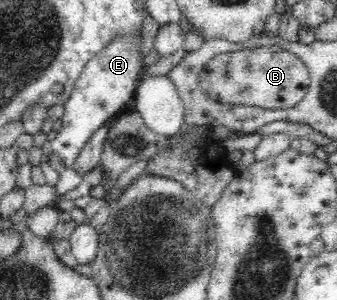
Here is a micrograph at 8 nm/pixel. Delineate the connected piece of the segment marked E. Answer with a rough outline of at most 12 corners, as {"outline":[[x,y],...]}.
{"outline":[[142,32],[90,59],[41,149],[46,182],[73,168],[88,139],[133,98]]}

